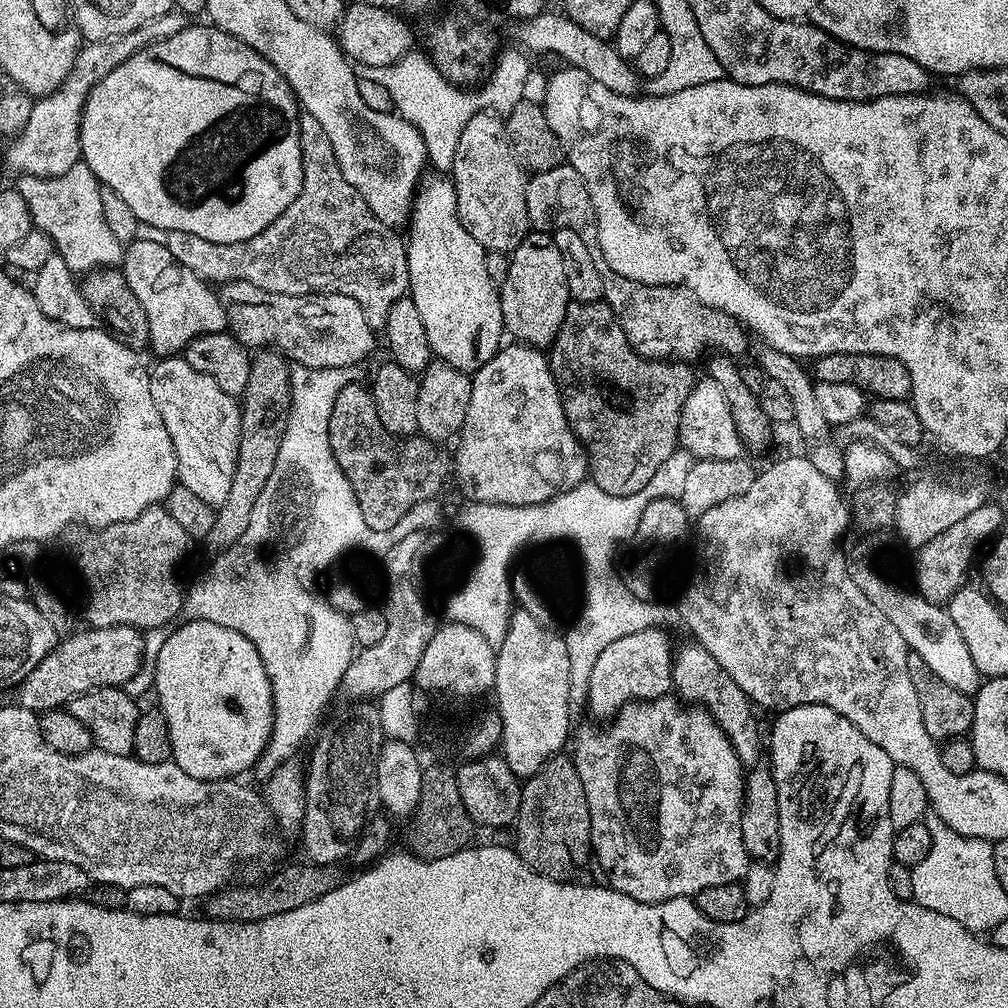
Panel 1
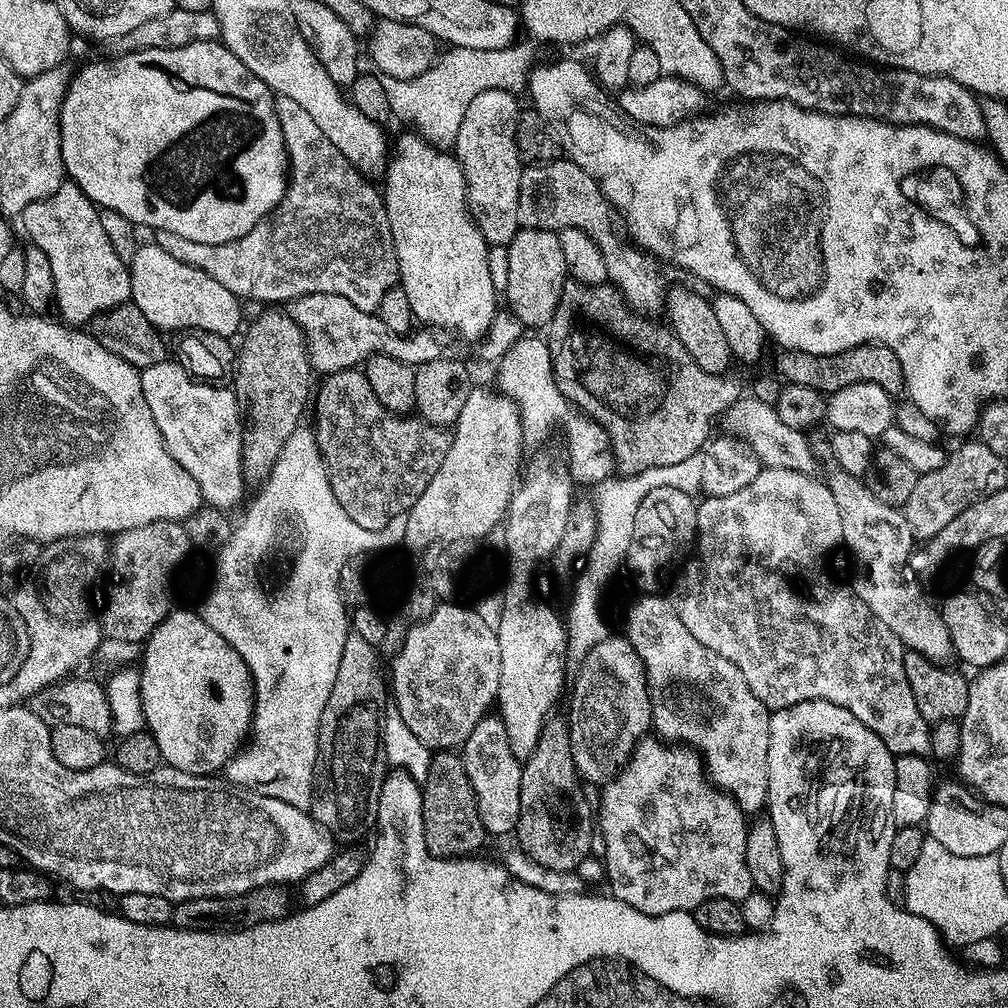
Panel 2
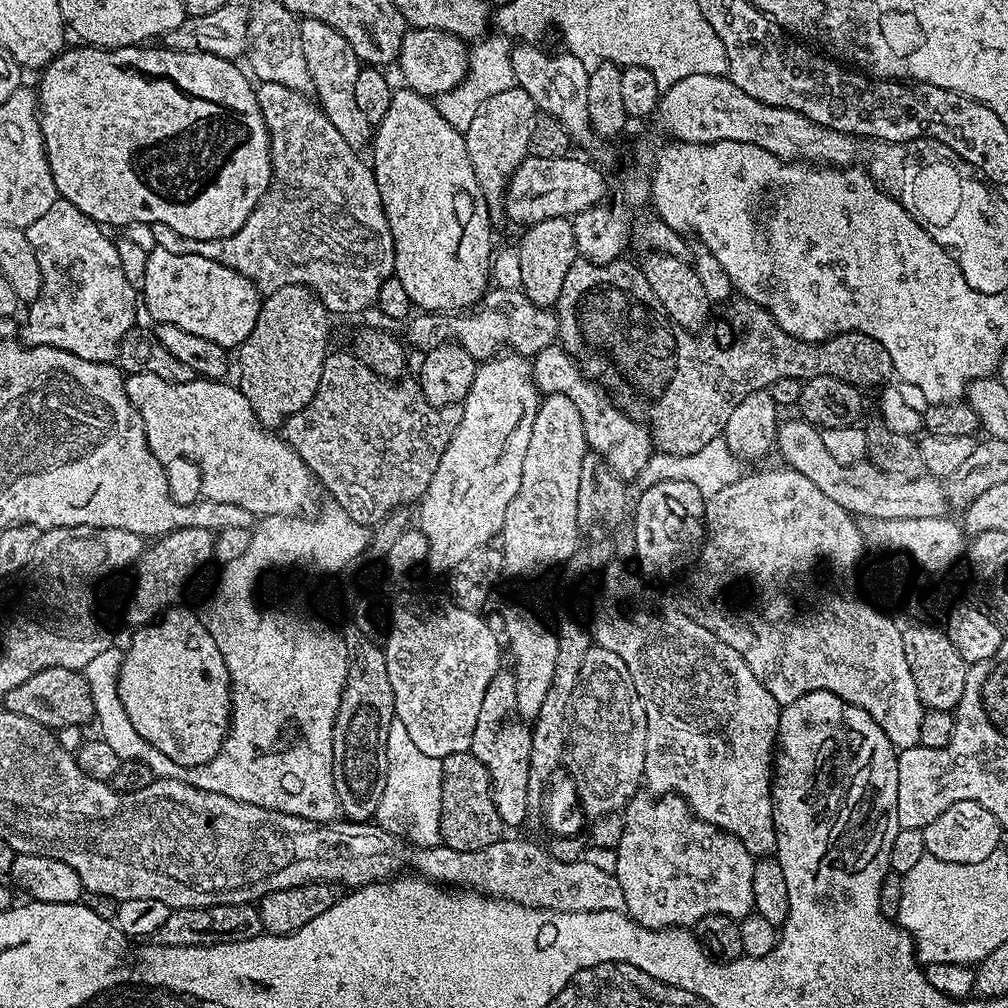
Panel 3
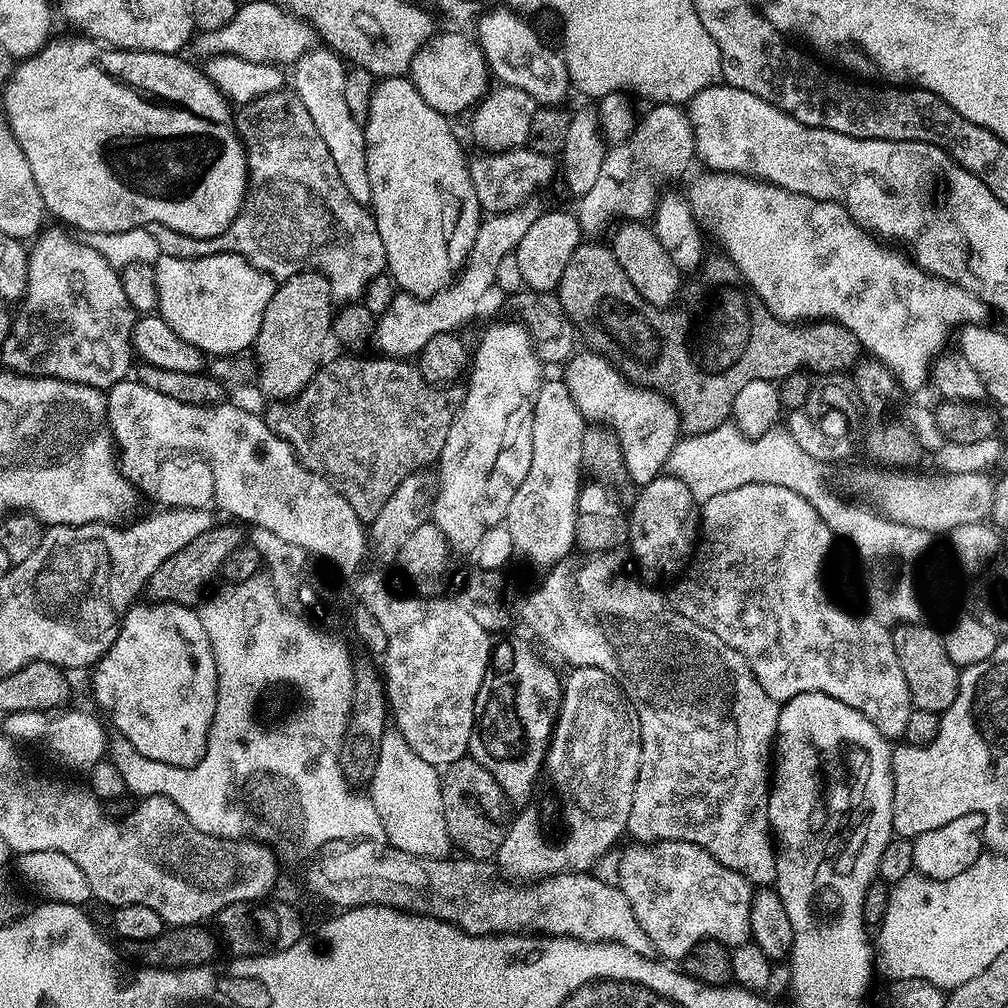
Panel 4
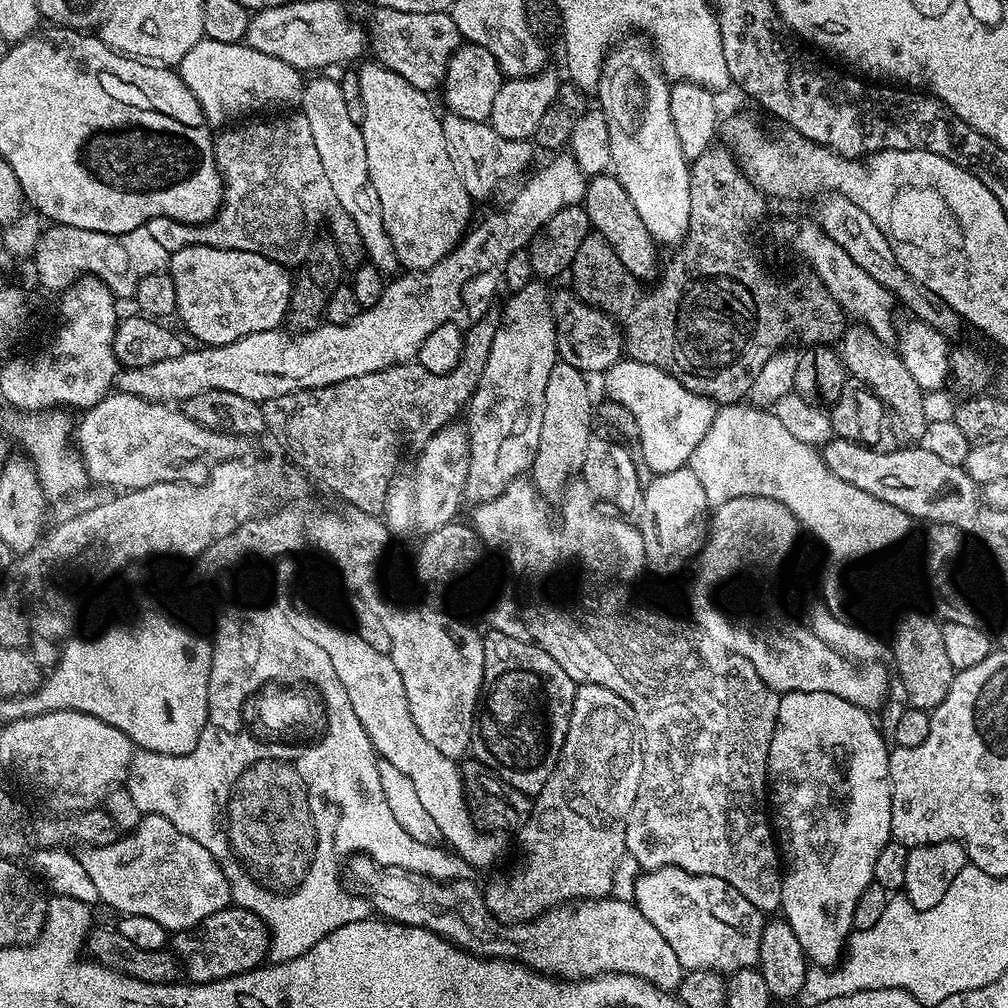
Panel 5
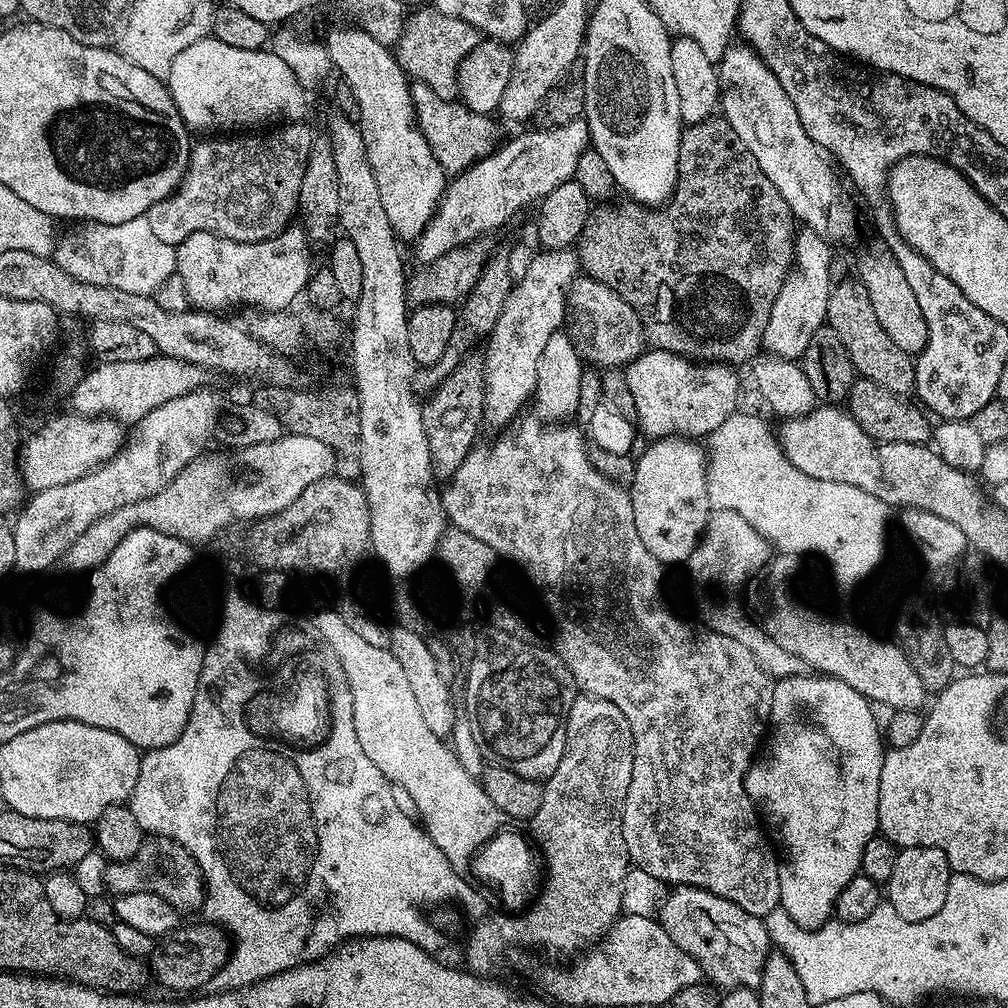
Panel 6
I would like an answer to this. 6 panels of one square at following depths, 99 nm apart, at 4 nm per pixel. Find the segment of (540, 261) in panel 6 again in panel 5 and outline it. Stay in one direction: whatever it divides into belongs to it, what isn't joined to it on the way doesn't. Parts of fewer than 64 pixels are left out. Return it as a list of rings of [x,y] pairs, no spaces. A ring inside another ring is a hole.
[[[530,283],[507,297],[508,309],[503,309],[503,323],[494,334],[486,370],[482,370],[476,393],[468,402],[469,470],[463,495],[472,502],[501,496],[508,484],[531,469],[538,454],[546,382],[552,365],[558,360],[550,292],[539,283]]]

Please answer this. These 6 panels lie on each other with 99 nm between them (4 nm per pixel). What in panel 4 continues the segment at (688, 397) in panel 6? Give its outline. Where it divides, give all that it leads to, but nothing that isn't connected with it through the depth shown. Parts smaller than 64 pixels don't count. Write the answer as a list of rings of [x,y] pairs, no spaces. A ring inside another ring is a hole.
[[[595,350],[587,351],[581,351],[573,356],[567,364],[563,365],[562,379],[564,385],[570,390],[585,421],[595,422],[597,425],[607,425],[616,432],[631,483],[637,486],[648,484],[665,471],[670,454],[682,439],[680,411],[662,393],[653,392],[651,388],[641,388],[629,382],[620,373],[619,368],[610,363],[605,356],[600,355],[599,352]]]

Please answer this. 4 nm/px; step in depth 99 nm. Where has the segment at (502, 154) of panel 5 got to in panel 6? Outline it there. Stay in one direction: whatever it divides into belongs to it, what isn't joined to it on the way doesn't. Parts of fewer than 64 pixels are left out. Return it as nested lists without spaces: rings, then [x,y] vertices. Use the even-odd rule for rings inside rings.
[[[419,82],[413,83],[411,89],[416,123],[420,126],[420,133],[426,138],[434,158],[438,158],[445,173],[464,172],[498,148],[495,119],[491,115],[475,113],[464,103],[456,100],[443,100],[441,96],[434,94],[434,90],[430,90],[430,86]]]

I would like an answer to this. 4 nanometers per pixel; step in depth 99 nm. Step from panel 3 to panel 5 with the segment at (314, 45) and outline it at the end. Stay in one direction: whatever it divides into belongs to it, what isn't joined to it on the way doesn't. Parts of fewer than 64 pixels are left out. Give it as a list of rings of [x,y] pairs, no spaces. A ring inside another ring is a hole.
[[[320,74],[317,80],[308,80],[304,85],[304,93],[300,95],[299,111],[310,122],[310,131],[314,133],[314,146],[318,150],[318,158],[322,158],[322,166],[326,169],[326,178],[330,178],[330,186],[334,186],[334,194],[338,207],[345,216],[358,226],[358,234],[363,251],[368,252],[367,259],[378,271],[391,274],[397,271],[398,261],[394,242],[390,242],[390,234],[386,234],[386,226],[382,222],[382,202],[378,202],[378,190],[370,182],[370,170],[366,166],[366,142],[362,138],[362,127],[350,119],[346,110],[346,101],[342,98],[339,79],[327,80],[327,75]]]

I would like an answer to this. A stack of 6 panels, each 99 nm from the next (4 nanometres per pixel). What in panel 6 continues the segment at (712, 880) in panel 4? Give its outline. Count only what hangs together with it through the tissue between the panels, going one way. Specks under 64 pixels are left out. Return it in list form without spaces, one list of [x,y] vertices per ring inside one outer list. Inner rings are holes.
[[[676,886],[663,897],[658,908],[660,925],[690,958],[698,962],[705,977],[724,990],[759,989],[764,964],[770,955],[770,941],[763,919],[746,914],[732,900],[705,888]]]

